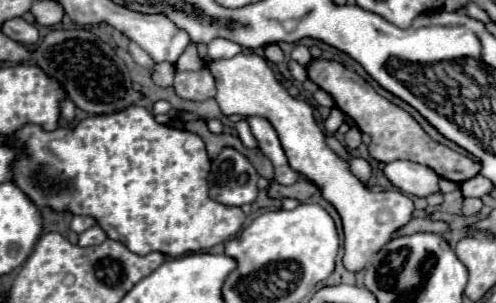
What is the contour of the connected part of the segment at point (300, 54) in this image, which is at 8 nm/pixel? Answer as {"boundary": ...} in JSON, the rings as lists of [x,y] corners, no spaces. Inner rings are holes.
{"boundary":[[[297,45],[297,47],[293,49],[293,53],[291,53],[291,59],[299,61],[303,67],[307,67],[313,57],[311,57],[311,53],[309,53],[309,49],[307,49],[305,45]]]}

